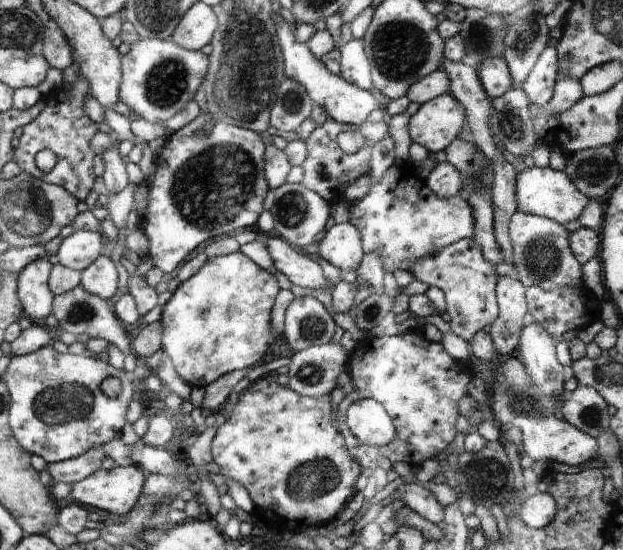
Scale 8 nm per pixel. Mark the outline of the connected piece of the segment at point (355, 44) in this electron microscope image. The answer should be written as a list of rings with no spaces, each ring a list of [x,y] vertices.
[[[354,38],[347,44],[342,44],[340,55],[341,72],[339,75],[346,82],[369,91],[374,86],[374,78],[371,74],[370,60],[366,56],[363,40]]]

